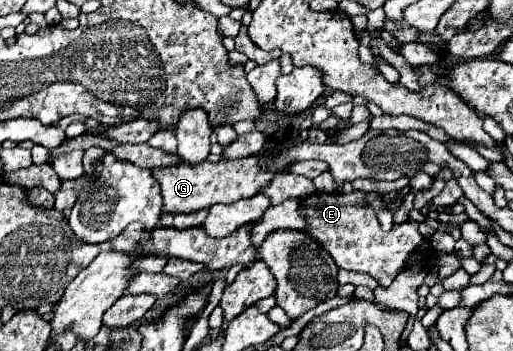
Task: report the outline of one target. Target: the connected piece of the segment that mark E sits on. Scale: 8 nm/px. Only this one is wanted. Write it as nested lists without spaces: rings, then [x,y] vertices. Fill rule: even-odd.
[[[315,192],[301,202],[301,214],[307,218],[307,232],[325,246],[333,256],[335,264],[345,270],[365,272],[373,276],[381,286],[389,286],[393,278],[403,270],[405,260],[423,244],[423,236],[411,224],[393,226],[389,232],[383,232],[375,210],[367,204],[363,192],[351,194],[325,194]]]

